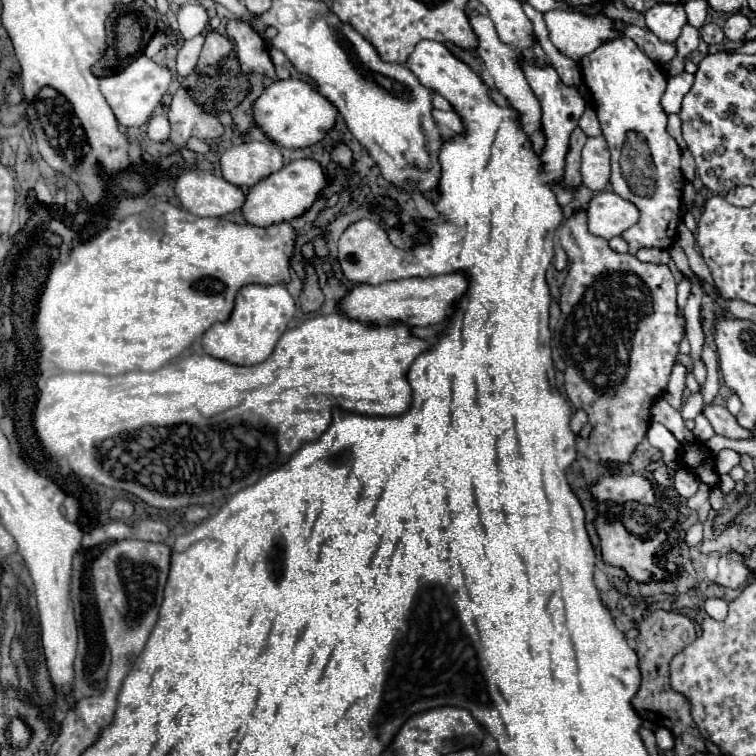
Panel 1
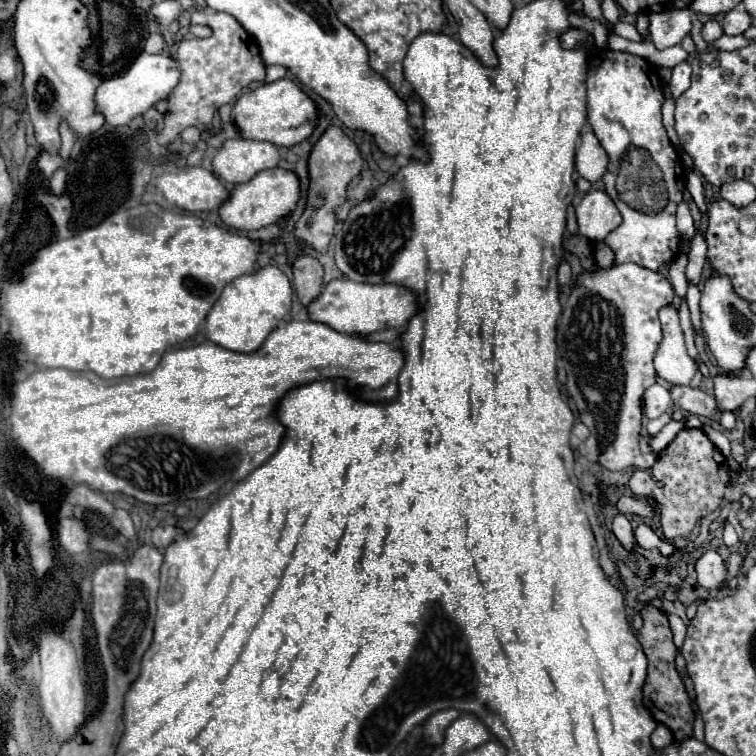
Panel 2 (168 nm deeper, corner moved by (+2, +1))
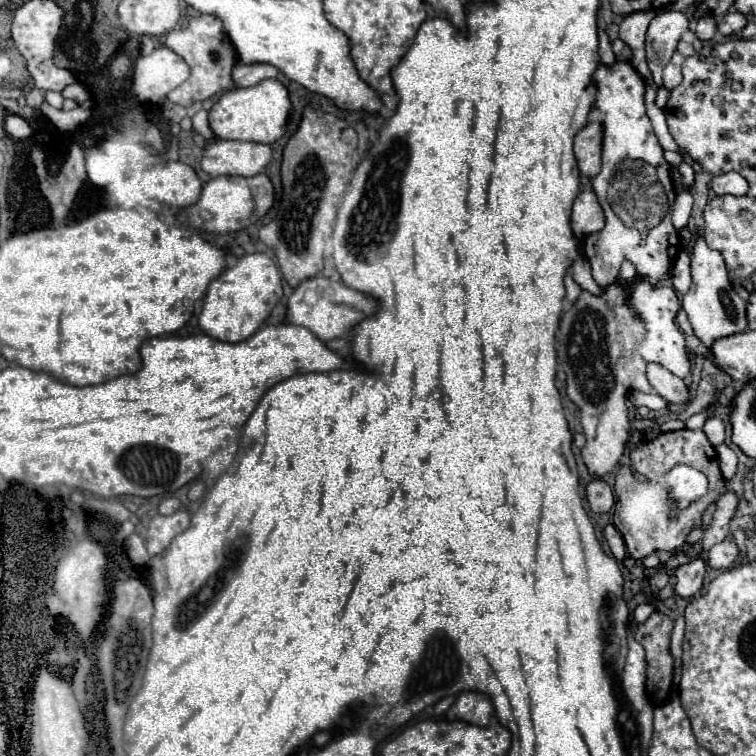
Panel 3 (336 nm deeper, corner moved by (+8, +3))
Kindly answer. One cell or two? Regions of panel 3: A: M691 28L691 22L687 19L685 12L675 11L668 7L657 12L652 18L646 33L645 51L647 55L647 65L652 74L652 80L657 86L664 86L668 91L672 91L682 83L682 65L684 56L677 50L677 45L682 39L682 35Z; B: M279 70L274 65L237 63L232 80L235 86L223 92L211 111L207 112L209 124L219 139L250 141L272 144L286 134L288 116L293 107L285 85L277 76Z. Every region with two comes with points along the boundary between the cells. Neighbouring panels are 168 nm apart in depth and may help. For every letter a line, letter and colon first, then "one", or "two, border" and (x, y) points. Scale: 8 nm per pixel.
A: two, border (676, 49), (663, 69), (663, 85)
B: two, border (276, 78), (264, 78), (249, 86), (233, 87)

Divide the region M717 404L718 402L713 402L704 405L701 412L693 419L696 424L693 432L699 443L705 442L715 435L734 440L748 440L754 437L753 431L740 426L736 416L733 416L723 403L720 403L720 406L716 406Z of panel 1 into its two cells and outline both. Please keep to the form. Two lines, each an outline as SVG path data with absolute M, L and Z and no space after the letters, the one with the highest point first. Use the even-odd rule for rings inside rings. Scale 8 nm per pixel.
M713 402L709 405L704 405L701 410L712 425L715 435L734 440L748 440L754 437L753 431L740 426L736 416L733 416L723 403L720 403L720 406L716 406L717 404L718 402Z
M702 411L696 415L696 417L693 419L694 426L693 432L695 439L699 441L699 443L705 442L705 440L708 440L712 438L712 436L715 436L714 429L712 428L712 425L710 422L708 422L708 419Z

